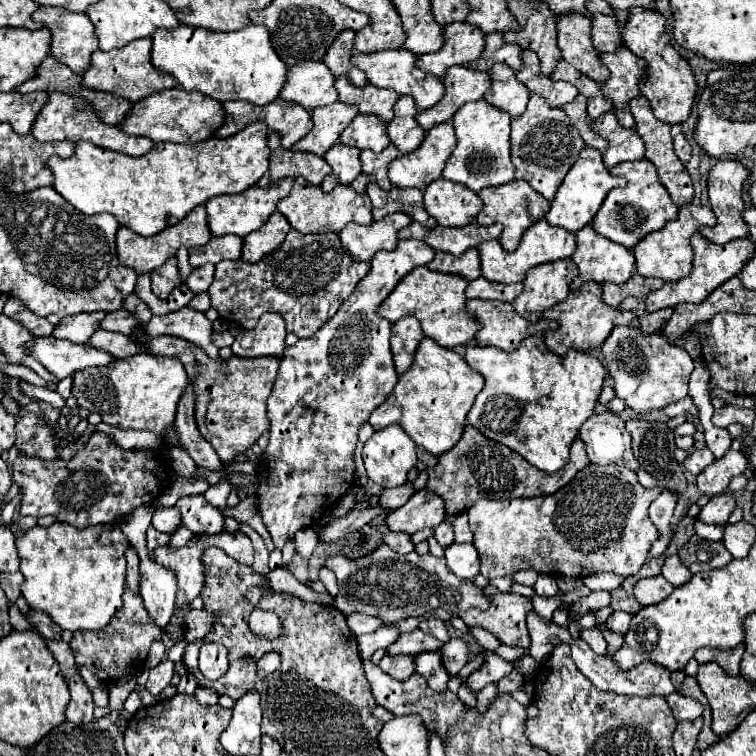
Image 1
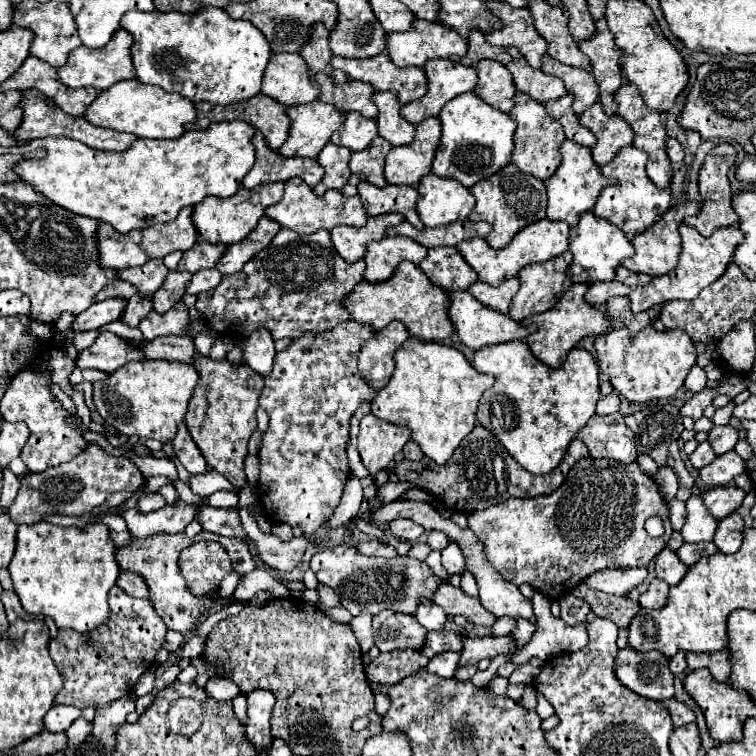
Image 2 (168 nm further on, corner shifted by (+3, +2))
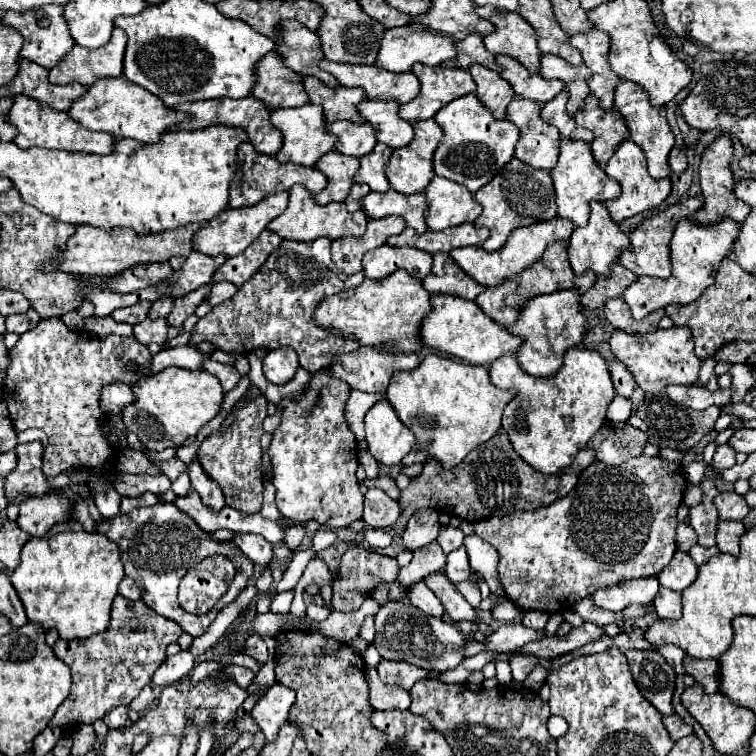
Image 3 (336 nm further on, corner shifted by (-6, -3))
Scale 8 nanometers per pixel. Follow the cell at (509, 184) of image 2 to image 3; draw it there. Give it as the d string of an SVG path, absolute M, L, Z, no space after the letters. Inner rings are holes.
M512 157L512 161L506 163L488 185L478 189L474 199L482 205L482 213L474 221L474 225L490 229L490 237L482 243L482 249L486 251L498 251L506 243L510 231L516 227L526 227L556 217L556 201L550 173L546 169L534 169L518 161L516 157Z

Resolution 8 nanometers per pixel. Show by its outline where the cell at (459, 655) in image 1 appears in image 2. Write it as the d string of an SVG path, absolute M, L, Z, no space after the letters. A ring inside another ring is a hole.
M465 636L463 638L463 650L459 658L459 666L477 664L483 658L493 658L499 652L509 652L513 648L513 640L509 636L503 638L491 638L491 636Z

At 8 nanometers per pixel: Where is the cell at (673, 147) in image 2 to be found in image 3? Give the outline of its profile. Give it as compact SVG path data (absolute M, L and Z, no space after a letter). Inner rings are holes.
M674 147L674 149L670 151L670 155L668 155L668 165L670 165L670 169L672 169L674 173L682 173L682 171L686 171L688 161L686 161L684 151L678 149L678 147Z

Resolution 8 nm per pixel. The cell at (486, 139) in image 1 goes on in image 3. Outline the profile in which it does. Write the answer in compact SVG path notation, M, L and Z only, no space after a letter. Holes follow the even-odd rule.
M464 95L460 99L444 105L434 121L444 131L436 151L434 151L434 173L464 185L470 193L476 193L484 183L488 183L498 169L502 169L512 157L518 141L518 129L508 119L496 121L484 105L476 101L476 95Z

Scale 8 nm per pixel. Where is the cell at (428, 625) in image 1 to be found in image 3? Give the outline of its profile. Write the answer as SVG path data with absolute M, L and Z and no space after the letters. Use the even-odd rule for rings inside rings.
M424 581L414 583L408 589L408 599L410 599L412 605L416 605L418 609L422 609L428 615L434 615L434 617L442 617L444 615L444 607L440 605L440 599L426 587Z

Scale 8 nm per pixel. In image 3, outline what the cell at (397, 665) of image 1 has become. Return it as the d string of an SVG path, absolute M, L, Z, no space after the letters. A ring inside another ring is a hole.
M382 659L376 669L384 683L404 685L406 689L412 689L412 685L416 681L428 677L428 673L424 673L424 669L416 669L416 665L408 665L408 663L400 663L400 661Z

